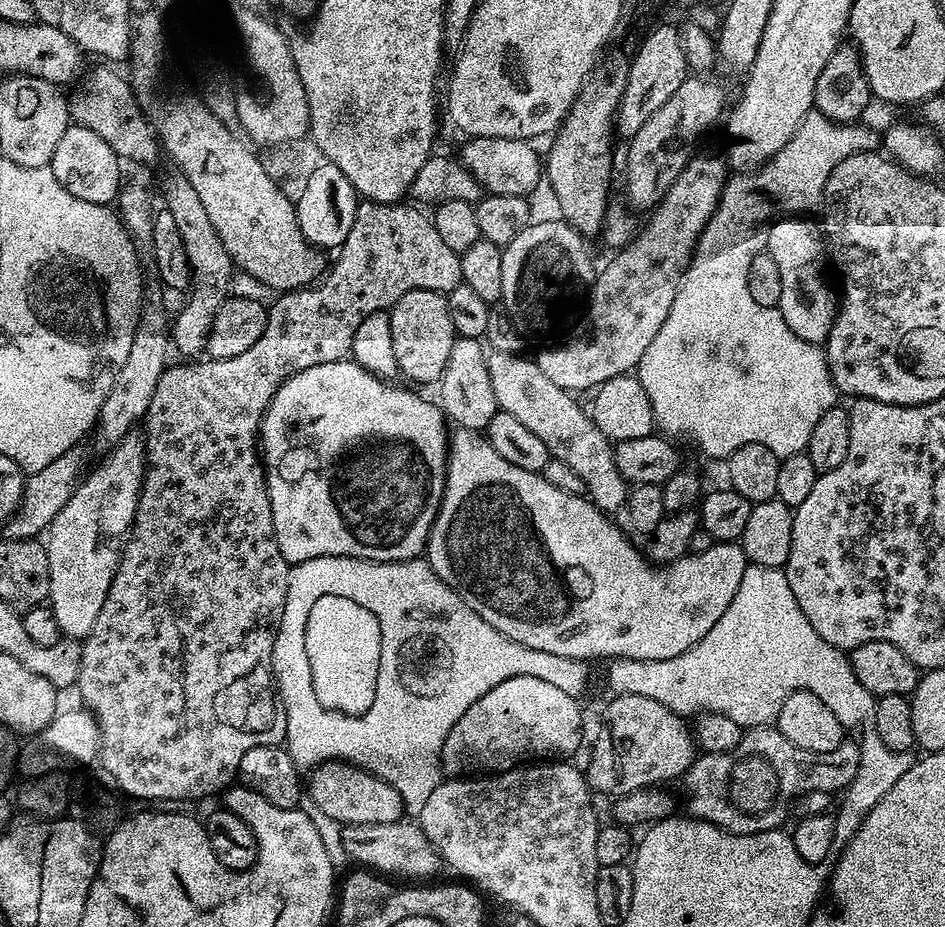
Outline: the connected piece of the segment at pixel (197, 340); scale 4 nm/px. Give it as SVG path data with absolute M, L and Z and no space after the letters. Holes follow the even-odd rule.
M178 170L164 180L164 200L170 218L174 218L174 226L182 238L182 246L186 250L186 258L190 269L190 284L192 297L184 304L170 324L170 344L173 349L181 352L181 357L196 358L205 351L210 326L214 322L214 314L226 299L224 287L234 273L234 265L226 246L218 238L214 226L206 214L206 206L198 199L198 193L190 186L190 182ZM196 287L196 289L194 289ZM199 352L201 352L199 354Z

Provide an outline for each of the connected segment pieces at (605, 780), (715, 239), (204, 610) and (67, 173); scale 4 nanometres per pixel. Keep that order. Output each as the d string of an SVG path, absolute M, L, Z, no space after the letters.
M638 694L629 696L612 696L604 708L604 721L596 732L596 745L592 748L592 757L586 767L588 787L593 793L609 798L625 796L639 788L650 788L663 785L664 780L679 781L688 767L696 761L698 745L689 721L672 712L662 702L654 702L654 698L642 698Z
M815 110L808 112L806 118L802 118L802 122L798 122L798 130L794 130L790 142L786 142L786 146L782 146L782 150L778 150L778 154L774 154L769 160L765 160L759 168L747 174L733 175L724 185L724 193L720 195L720 204L714 210L710 222L704 227L704 233L701 234L699 242L696 243L696 253L692 256L692 262L684 275L684 281L680 283L680 289L674 298L674 306L670 306L670 314L666 314L666 322L662 322L662 330L658 330L658 334L654 334L654 342L650 342L646 354L642 354L640 359L638 375L642 382L642 390L646 390L646 394L650 398L650 406L654 410L656 419L656 428L668 438L685 436L686 439L693 440L706 455L713 456L716 460L723 461L731 456L734 450L747 444L766 446L766 450L774 450L774 454L781 458L805 451L810 442L810 433L814 431L814 425L818 423L818 418L822 418L822 414L826 414L826 410L830 410L837 403L838 393L832 384L832 375L828 372L827 355L817 345L798 338L794 331L790 330L786 319L777 307L758 306L758 302L754 302L753 296L750 295L750 286L748 285L750 262L754 262L754 258L759 252L765 251L768 229L778 216L776 211L781 208L781 213L784 214L804 214L808 212L807 208L812 208L815 204L817 207L823 201L826 182L830 178L834 166L838 166L836 160L832 160L832 126L834 123L830 118L826 118L826 114Z
M361 202L354 214L354 226L350 226L350 234L346 242L335 253L336 261L333 264L331 261L330 267L319 282L306 288L296 288L293 292L279 293L275 297L276 301L267 305L266 330L262 330L262 338L258 338L258 342L254 342L250 350L238 354L238 358L225 360L204 358L199 362L173 363L164 369L162 378L158 378L158 386L154 386L154 398L150 398L150 406L142 421L146 467L144 481L140 487L136 517L130 535L123 541L120 565L116 567L116 573L110 582L106 602L98 614L98 622L94 622L94 630L90 630L90 634L82 641L80 669L74 685L75 691L80 691L79 703L91 712L96 725L100 728L99 767L108 772L110 778L114 778L116 787L125 797L133 796L136 800L204 800L207 796L219 797L237 779L242 758L249 750L254 750L254 746L274 746L285 743L288 735L286 710L276 690L276 673L272 671L272 655L282 614L286 610L290 565L286 558L282 558L282 550L278 550L278 542L274 534L266 465L262 459L260 426L280 384L302 370L310 370L310 366L322 366L326 362L345 359L351 353L354 334L358 334L358 326L362 326L366 318L370 318L370 314L391 309L392 305L398 302L398 298L402 298L410 290L430 290L447 294L453 292L462 283L461 253L450 250L450 246L442 242L442 237L436 229L435 219L429 213L427 216L426 213L419 212L411 206L416 207L408 202L398 204Z
M74 122L62 134L48 168L53 180L58 181L60 188L66 189L68 196L81 198L84 204L108 206L119 197L122 186L120 167L122 162L108 142L103 141L94 130Z

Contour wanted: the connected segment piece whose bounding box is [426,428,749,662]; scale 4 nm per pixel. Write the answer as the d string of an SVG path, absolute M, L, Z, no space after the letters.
M456 428L451 433L450 443L448 446L448 477L444 483L444 497L440 503L440 509L436 515L436 521L432 523L432 529L428 535L428 547L426 549L426 559L428 565L434 570L434 574L438 574L438 578L442 582L446 582L450 587L457 592L462 598L462 602L466 602L466 606L470 606L470 610L474 610L474 614L478 614L486 622L490 622L490 626L494 626L494 630L498 630L502 634L506 634L506 638L514 638L514 642L518 642L522 646L530 646L534 650L546 650L546 654L562 654L566 658L574 658L575 660L587 660L595 662L603 656L607 658L634 658L635 660L665 660L666 658L674 658L678 654L682 654L686 650L690 650L690 646L694 646L706 634L706 630L710 630L710 626L714 626L714 622L718 622L718 618L722 618L722 614L726 611L726 606L730 606L730 601L734 599L734 593L738 591L738 586L742 583L742 574L748 569L749 562L746 554L740 549L739 543L736 542L718 542L714 546L710 546L710 550L702 550L694 552L686 556L679 556L678 559L670 561L663 566L653 562L643 551L640 552L632 545L632 540L615 524L611 515L605 514L592 503L591 499L584 496L575 496L574 494L566 494L566 490L558 490L558 486L554 486L548 481L543 474L539 472L531 472L530 470L518 470L518 466L510 466L510 462L506 462L506 458L502 458L498 454L494 454L494 446L490 446L487 435L471 432L469 428Z

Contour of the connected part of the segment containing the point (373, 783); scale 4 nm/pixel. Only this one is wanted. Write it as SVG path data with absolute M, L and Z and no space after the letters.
M328 760L311 769L306 780L306 796L318 806L323 819L337 820L340 826L349 824L385 824L401 819L405 815L404 803L386 781L379 780L365 768L347 764L345 760Z

